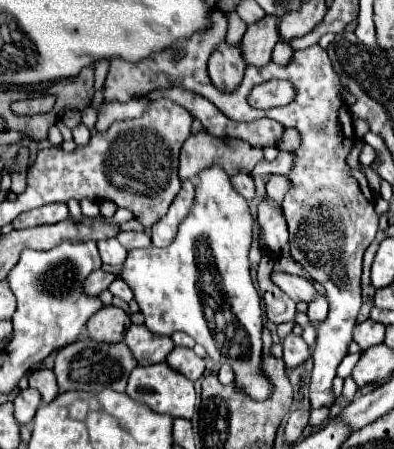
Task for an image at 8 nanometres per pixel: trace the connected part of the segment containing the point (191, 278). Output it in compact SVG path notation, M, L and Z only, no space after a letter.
M211 166L211 168L205 168L201 170L201 174L197 174L197 184L195 184L195 200L193 200L193 206L187 214L187 218L181 222L179 226L179 232L175 236L175 240L167 246L167 248L143 248L143 250L129 250L127 254L127 260L123 262L123 274L121 278L133 288L135 292L135 300L141 308L141 314L145 316L145 326L155 332L155 334L165 334L165 336L171 336L173 332L181 330L181 332L187 332L189 336L195 338L197 344L205 346L207 354L211 360L215 362L229 362L231 368L235 370L235 382L239 388L247 390L247 394L253 398L253 400L265 400L269 398L271 394L271 382L261 374L261 330L263 330L263 324L261 324L261 316L263 316L263 308L261 308L261 300L259 300L259 294L251 282L251 276L249 276L249 260L247 260L247 254L249 254L249 248L251 248L251 242L253 242L253 216L251 216L251 210L249 210L249 204L247 200L235 192L233 184L231 184L231 178L229 174L225 174L225 170L221 170L221 166Z

